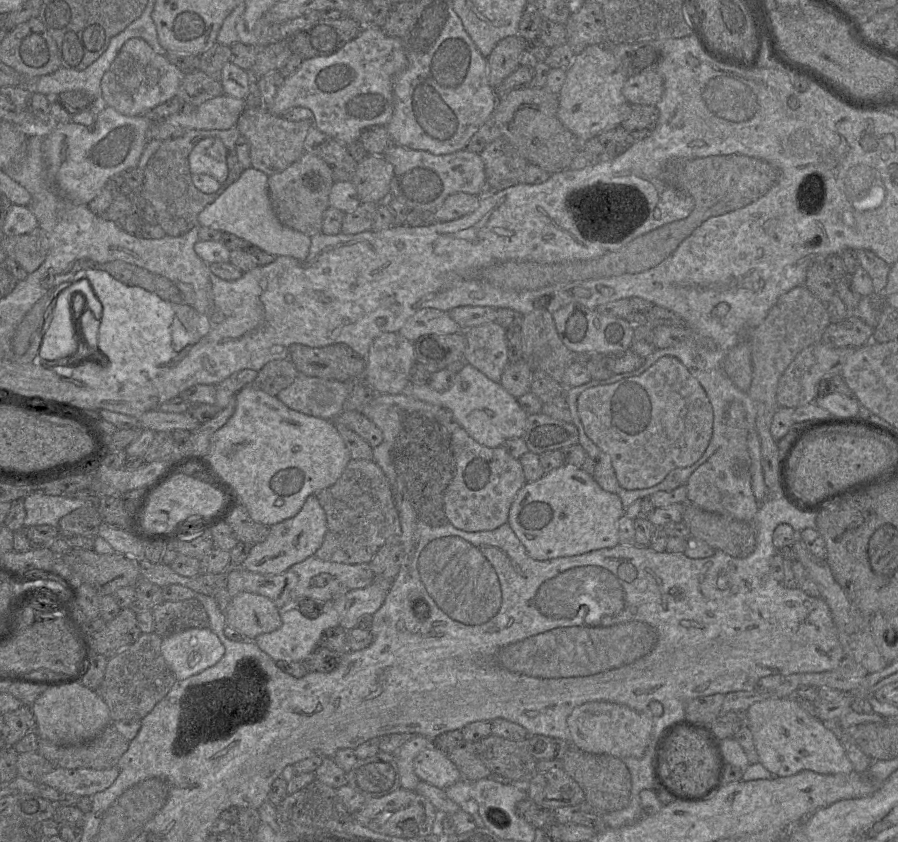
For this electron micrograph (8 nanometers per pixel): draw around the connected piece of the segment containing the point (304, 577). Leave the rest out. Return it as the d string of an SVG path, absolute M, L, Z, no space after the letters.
M315 555L292 565L288 570L294 572L298 577L298 583L291 591L291 604L298 603L306 598L333 602L336 598L351 590L365 588L374 580L374 573L369 563L344 564L331 561L323 561Z

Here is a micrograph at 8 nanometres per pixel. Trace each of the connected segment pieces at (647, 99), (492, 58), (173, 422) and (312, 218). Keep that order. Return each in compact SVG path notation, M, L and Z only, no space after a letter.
M657 70L643 71L628 77L622 94L630 104L656 105L664 92L664 81Z
M509 36L500 40L487 57L487 78L494 88L511 75L519 66L525 50L525 40Z
M151 410L143 413L138 419L142 429L154 432L172 432L178 429L193 431L200 425L188 412L173 413Z
M305 152L288 168L268 178L275 215L284 226L309 237L322 233L323 215L330 207L329 196L334 183L329 165L319 156Z

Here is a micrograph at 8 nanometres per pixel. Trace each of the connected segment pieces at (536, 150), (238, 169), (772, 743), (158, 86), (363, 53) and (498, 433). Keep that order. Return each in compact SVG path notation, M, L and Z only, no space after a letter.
M519 87L499 97L492 118L500 128L502 136L530 163L549 174L570 169L583 144L557 117L558 95L546 87Z
M237 127L227 130L191 130L181 137L161 142L159 149L144 169L144 185L141 196L154 208L157 224L167 236L178 237L199 225L199 214L213 203L244 171L237 153L236 141L241 136Z
M794 696L767 698L752 704L746 713L759 762L772 774L788 777L809 770L819 774L848 774L853 766L835 732L818 717L804 711Z
M132 38L123 45L109 70L104 74L101 80L102 96L106 106L115 109L120 114L126 116L143 115L174 98L184 76L185 74L178 67L171 64L165 56L157 54L145 40Z
M370 24L361 33L347 42L335 53L303 60L298 70L284 79L271 105L264 105L276 116L282 116L295 107L310 109L314 115L314 126L332 139L344 144L357 140L361 131L372 125L387 125L394 110L393 81L408 63L402 38L388 36L382 27Z
M464 361L462 369L456 374L455 381L446 391L437 391L427 384L410 384L407 392L419 400L428 402L440 408L452 411L459 425L478 443L486 447L499 447L507 439L522 437L528 414L520 407L518 400L509 394L500 382L489 379L480 370Z

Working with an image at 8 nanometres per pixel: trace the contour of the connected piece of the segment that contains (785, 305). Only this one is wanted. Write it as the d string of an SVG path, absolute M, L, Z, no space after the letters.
M802 285L782 294L762 323L750 332L752 381L747 393L756 410L755 428L760 441L764 483L769 489L768 498L781 498L777 485L779 451L777 441L770 433L773 416L779 408L776 399L779 379L803 349L821 341L829 324L830 318L826 304L818 300L805 285Z

